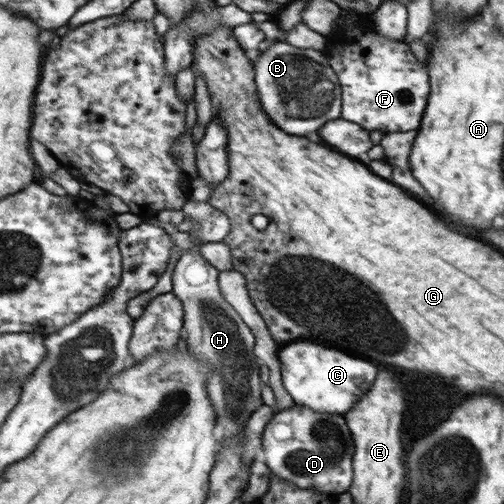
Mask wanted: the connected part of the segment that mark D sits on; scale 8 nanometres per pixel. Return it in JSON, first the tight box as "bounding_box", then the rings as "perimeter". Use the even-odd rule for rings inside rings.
{"bounding_box":[261,404,354,495],"perimeter":[[[295,404],[292,408],[274,413],[262,433],[261,441],[265,464],[280,480],[295,484],[298,488],[313,488],[324,494],[347,495],[353,481],[354,441],[344,415],[314,412],[307,406]]]}

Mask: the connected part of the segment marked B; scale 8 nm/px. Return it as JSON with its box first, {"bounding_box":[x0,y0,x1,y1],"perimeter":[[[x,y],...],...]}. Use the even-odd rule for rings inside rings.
{"bounding_box":[253,40,342,136],"perimeter":[[[276,40],[267,45],[263,51],[257,51],[253,55],[257,55],[257,57],[253,57],[253,69],[255,70],[259,103],[274,126],[278,126],[284,132],[292,135],[304,136],[308,132],[318,132],[326,122],[341,117],[342,88],[337,74],[327,61],[325,50],[297,48],[285,40]]]}

